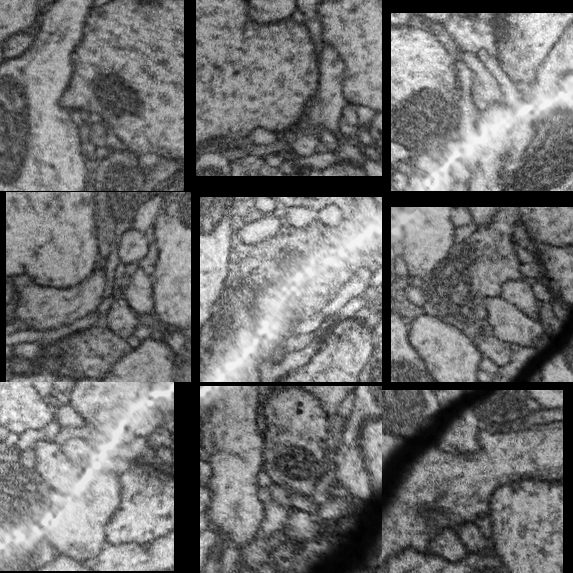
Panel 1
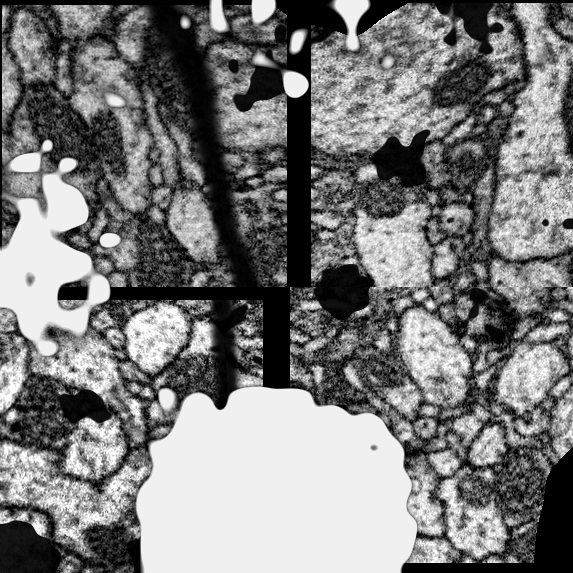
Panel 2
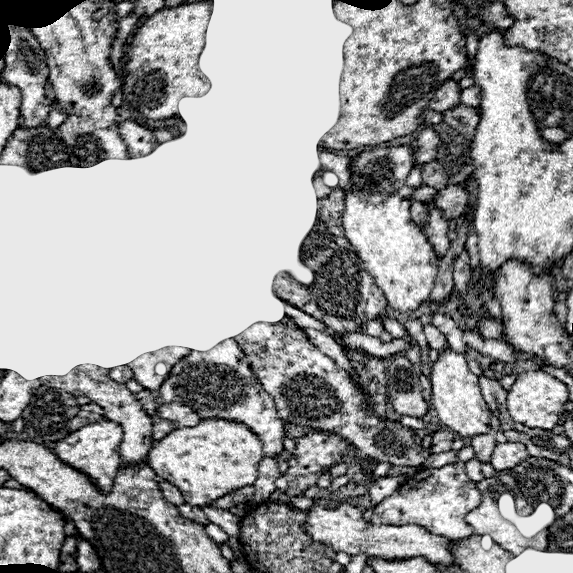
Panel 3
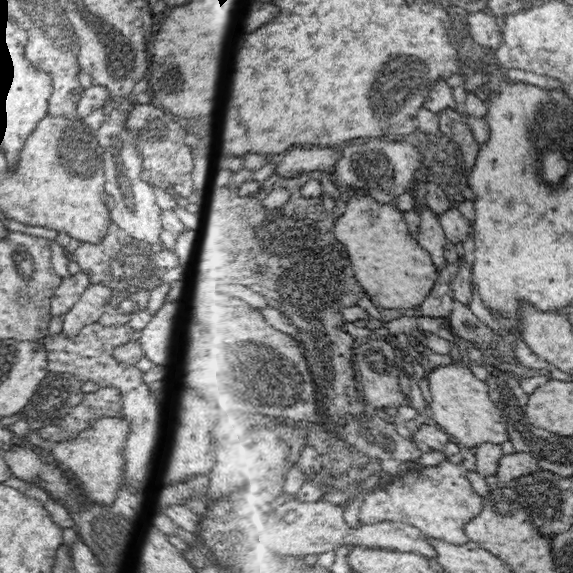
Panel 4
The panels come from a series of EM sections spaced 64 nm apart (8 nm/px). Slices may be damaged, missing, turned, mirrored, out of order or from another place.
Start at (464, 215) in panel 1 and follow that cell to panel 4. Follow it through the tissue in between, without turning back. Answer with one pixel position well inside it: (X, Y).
(169, 221)

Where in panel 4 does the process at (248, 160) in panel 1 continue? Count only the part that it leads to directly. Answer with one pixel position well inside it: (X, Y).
(289, 262)

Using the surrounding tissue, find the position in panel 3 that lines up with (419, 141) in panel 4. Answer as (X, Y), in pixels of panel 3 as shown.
(422, 136)

